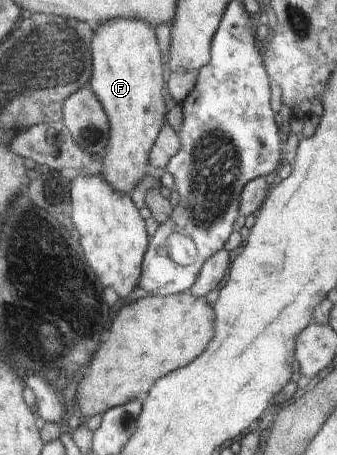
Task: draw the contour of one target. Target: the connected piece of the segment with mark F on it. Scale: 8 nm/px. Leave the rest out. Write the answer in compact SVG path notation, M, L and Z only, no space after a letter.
M119 17L103 21L94 36L94 76L91 88L106 109L110 121L110 142L104 154L101 174L115 190L131 192L143 178L147 156L165 122L163 104L163 56L155 27L145 19Z

